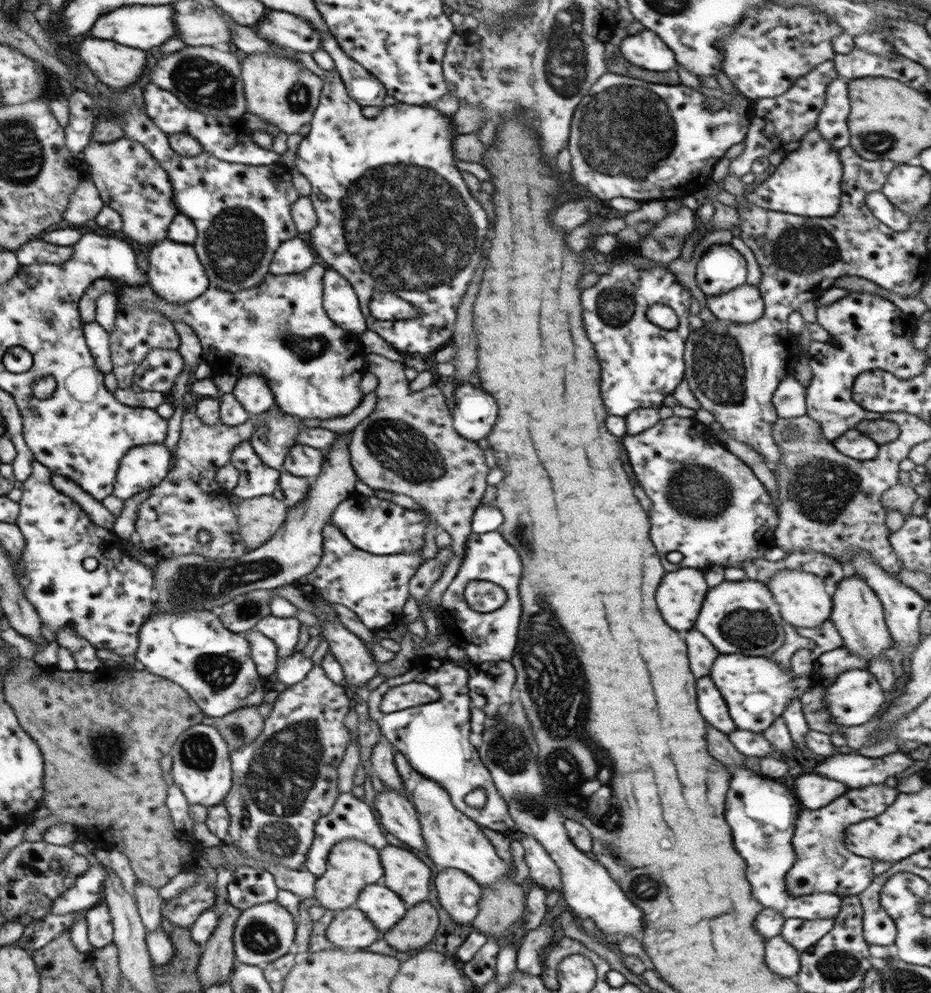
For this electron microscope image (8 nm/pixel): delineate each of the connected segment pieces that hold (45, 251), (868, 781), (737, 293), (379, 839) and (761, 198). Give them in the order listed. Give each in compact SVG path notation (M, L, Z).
M32 239L26 246L15 251L18 262L24 266L32 264L58 264L70 260L73 255L71 246L54 246L43 239Z
M897 751L878 758L866 757L857 752L836 753L823 760L819 775L846 783L848 789L879 785L886 778L906 772L915 760Z
M744 283L724 294L707 296L707 307L718 319L749 324L764 314L765 304L759 288Z
M351 792L340 793L333 804L332 810L329 810L328 814L316 821L315 835L303 868L317 878L320 877L326 873L327 860L332 847L336 846L338 842L347 841L348 839L366 842L366 844L374 846L378 851L388 846L386 837L382 833L382 826L378 825L378 820L376 820L370 806L364 800L352 795Z
M817 127L809 130L796 150L788 152L781 164L753 192L745 192L745 200L766 210L801 217L826 218L838 212L841 203L842 162L839 150L820 134Z

